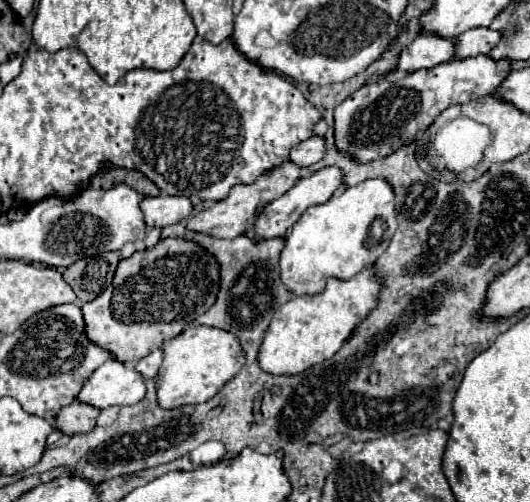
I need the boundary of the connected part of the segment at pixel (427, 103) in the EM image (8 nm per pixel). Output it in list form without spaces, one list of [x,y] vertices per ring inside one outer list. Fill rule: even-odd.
[[[479,54],[475,58],[457,58],[429,70],[417,70],[405,76],[393,76],[393,78],[387,76],[377,82],[365,84],[335,108],[335,144],[339,150],[349,152],[357,162],[371,162],[371,160],[383,158],[395,152],[397,148],[401,148],[403,144],[415,142],[431,126],[435,116],[451,106],[451,102],[465,104],[475,98],[493,94],[499,88],[499,84],[507,78],[509,70],[511,70],[511,60],[507,58],[493,60],[487,54]]]

